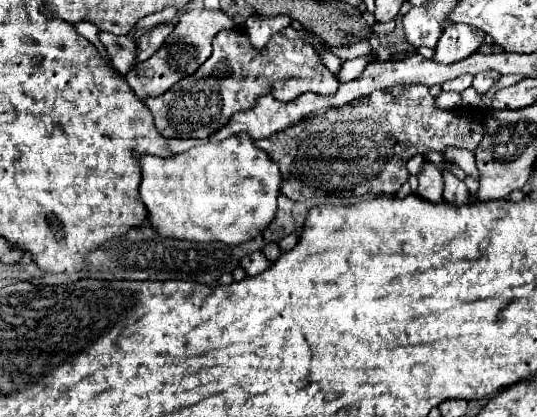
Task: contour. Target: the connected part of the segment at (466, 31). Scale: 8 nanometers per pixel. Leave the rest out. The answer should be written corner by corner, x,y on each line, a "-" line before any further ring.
463,23
447,25
437,41
433,61
441,61
441,63
461,61
461,57
469,57
481,47
483,37
485,33
469,25
463,25

